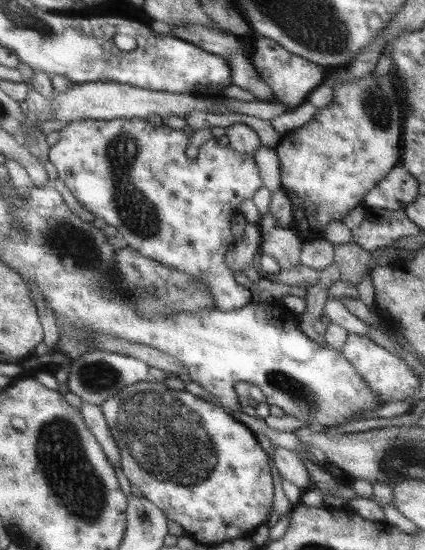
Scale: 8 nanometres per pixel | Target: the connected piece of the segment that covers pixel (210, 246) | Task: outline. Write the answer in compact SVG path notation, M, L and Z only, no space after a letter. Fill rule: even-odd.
M117 118L111 121L84 119L73 121L59 132L59 142L49 150L49 161L57 168L58 178L94 216L115 226L122 241L144 257L183 271L203 281L220 311L232 311L252 301L251 292L239 285L224 263L227 249L237 240L231 224L243 200L264 186L255 156L241 155L211 138L199 146L198 153L187 153L191 138L166 125L153 127L147 119Z

